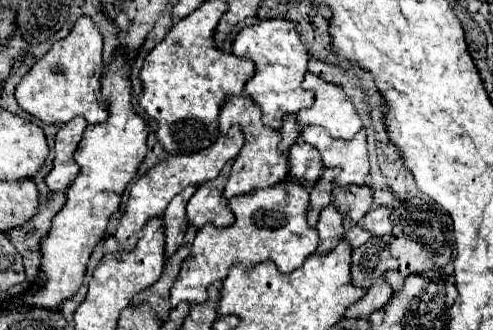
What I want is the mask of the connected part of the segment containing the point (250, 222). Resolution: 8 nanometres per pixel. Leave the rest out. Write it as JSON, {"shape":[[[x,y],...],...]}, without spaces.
{"shape":[[[283,181],[275,187],[255,191],[255,195],[239,195],[239,199],[231,199],[229,207],[235,215],[235,223],[225,229],[217,229],[209,223],[197,231],[191,253],[183,261],[181,273],[171,287],[171,307],[177,307],[179,303],[203,303],[207,299],[207,285],[223,281],[227,271],[237,263],[251,269],[263,261],[273,261],[279,273],[295,271],[319,245],[317,231],[305,221],[309,189],[311,187]]]}

